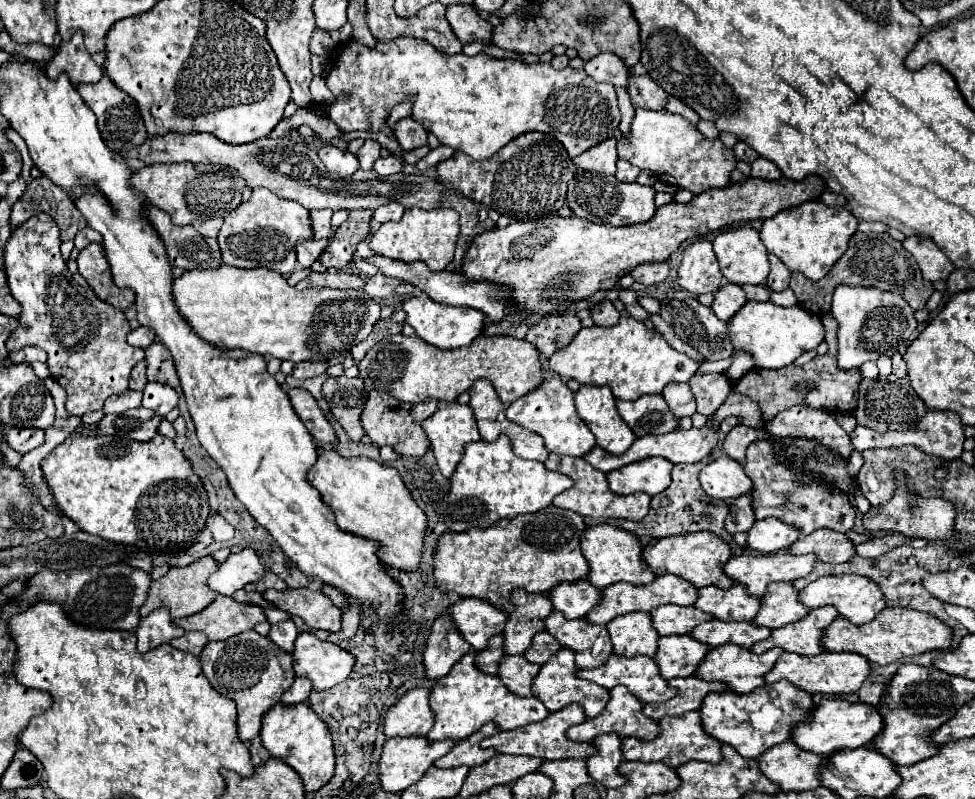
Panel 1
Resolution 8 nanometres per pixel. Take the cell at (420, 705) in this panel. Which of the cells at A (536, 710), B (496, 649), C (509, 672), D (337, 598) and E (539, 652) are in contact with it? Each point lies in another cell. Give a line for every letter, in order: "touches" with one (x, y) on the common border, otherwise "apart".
A: touches (432, 711)
B: apart
C: apart
D: apart
E: apart

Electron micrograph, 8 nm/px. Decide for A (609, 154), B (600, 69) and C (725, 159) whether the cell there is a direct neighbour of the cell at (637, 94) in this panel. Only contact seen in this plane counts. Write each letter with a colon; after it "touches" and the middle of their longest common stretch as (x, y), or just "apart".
A: apart
B: touches (628, 80)
C: touches (651, 109)

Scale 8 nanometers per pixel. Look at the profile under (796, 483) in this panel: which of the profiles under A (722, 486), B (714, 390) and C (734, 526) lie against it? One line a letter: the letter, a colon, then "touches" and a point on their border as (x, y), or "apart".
A: touches (749, 477)
B: apart
C: touches (752, 506)

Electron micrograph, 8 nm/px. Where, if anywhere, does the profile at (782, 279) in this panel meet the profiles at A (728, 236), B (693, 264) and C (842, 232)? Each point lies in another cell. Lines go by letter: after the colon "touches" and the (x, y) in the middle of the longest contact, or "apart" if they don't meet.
A: touches (769, 269)
B: apart
C: touches (781, 261)

